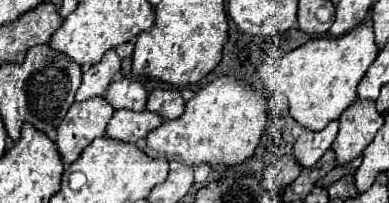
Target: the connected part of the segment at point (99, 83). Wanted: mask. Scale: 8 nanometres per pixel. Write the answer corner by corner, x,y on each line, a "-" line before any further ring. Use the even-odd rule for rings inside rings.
111,48
109,52
105,52
105,56
97,64
93,64
93,68
83,72
83,82
81,82
75,98
81,102
81,100
87,100
87,98
105,94
107,86
111,84
113,76
119,70
121,70
121,58

